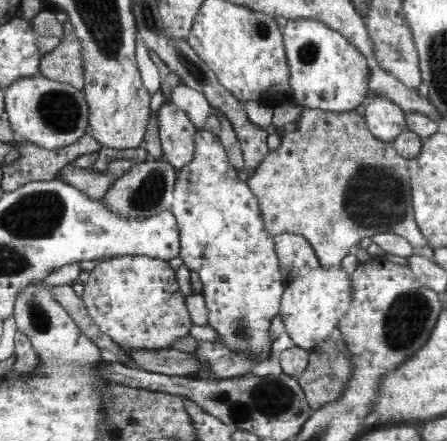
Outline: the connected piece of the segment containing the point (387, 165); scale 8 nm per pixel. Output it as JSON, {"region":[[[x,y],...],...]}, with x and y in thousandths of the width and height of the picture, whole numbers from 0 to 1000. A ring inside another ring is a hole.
{"region":[[[680,243],[660,297],[638,299],[629,311],[624,336],[584,365],[553,410],[602,531],[678,533],[705,565],[718,605],[758,605],[763,587],[790,574],[805,544],[850,526],[890,531],[928,562],[957,556],[922,474],[919,399],[933,388],[933,356],[906,358],[888,347],[877,322],[839,311],[812,261],[790,249],[747,256]]]}

